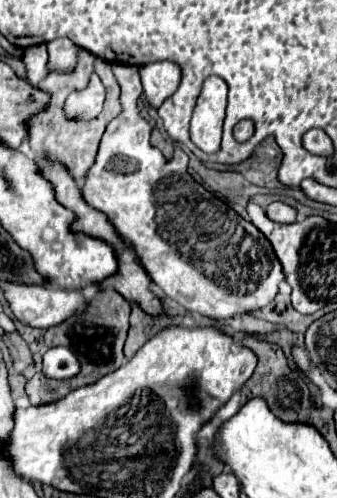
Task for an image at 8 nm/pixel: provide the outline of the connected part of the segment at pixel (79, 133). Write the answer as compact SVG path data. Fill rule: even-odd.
M99 58L99 76L107 88L107 98L105 98L105 106L103 112L93 118L91 122L71 122L65 118L65 98L69 92L61 92L61 74L59 72L51 72L37 88L45 90L49 94L49 104L45 106L45 110L41 110L39 114L35 114L33 118L29 118L29 146L33 150L33 160L35 162L47 162L47 160L59 160L61 164L67 166L67 170L73 174L73 178L85 178L89 166L95 162L95 154L97 154L97 146L99 140L105 132L105 126L121 112L121 104L119 104L119 84L111 72L109 62L105 62L105 58Z

